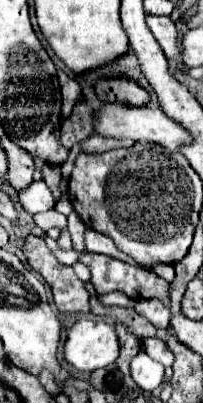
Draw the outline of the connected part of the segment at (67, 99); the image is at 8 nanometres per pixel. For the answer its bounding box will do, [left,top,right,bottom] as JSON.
[58,72,82,118]

